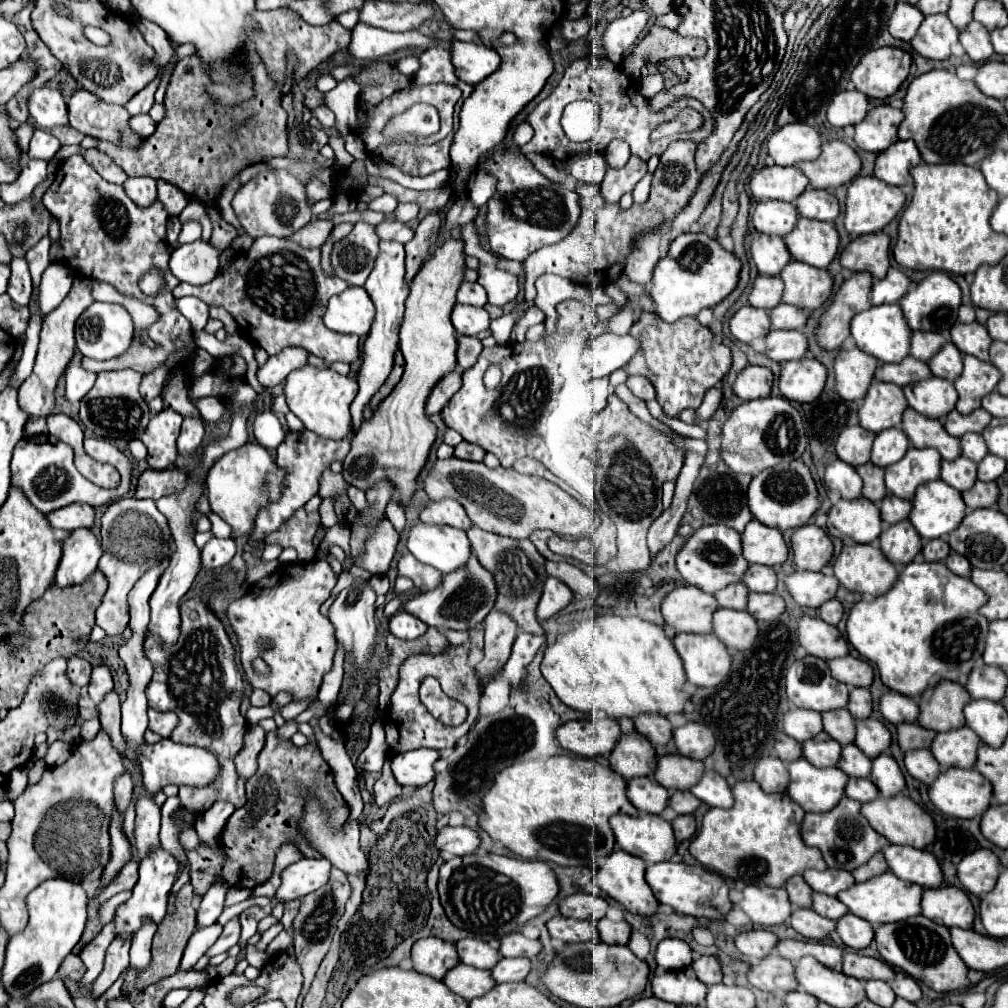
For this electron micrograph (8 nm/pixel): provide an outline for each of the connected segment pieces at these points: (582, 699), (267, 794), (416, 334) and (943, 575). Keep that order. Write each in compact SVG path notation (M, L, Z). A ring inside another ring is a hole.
M604 614L596 618L582 618L572 626L570 632L560 634L554 644L548 644L540 670L556 696L570 708L582 712L604 710L610 718L634 718L640 712L656 712L668 716L670 712L682 712L688 694L684 694L682 684L686 682L682 660L674 650L672 640L666 638L662 626L636 616L616 616Z
M276 732L266 734L266 744L258 756L258 770L252 778L246 780L246 804L242 808L234 810L234 814L228 818L228 822L218 838L220 850L212 848L206 842L200 842L194 852L186 852L188 862L190 862L190 884L194 886L196 896L204 896L208 892L208 888L218 880L226 882L230 888L250 888L252 890L258 884L264 884L272 876L274 856L280 850L280 846L286 842L298 842L296 840L296 816L300 816L300 796L296 796L296 788L292 788L292 780L304 780L304 784L308 784L308 788L316 788L320 792L320 800L324 800L324 804L328 804L328 808L332 808L332 816L334 816L332 820L336 820L336 824L340 824L340 820L346 820L346 816L350 814L350 808L348 808L346 800L342 798L342 794L338 792L338 788L334 784L334 774L332 774L330 766L326 764L326 760L322 758L322 752L318 746L296 748L292 742L278 742Z
M446 240L434 250L410 284L404 324L400 326L400 352L406 358L406 370L396 390L380 404L370 420L364 420L352 440L352 450L344 460L342 476L356 488L364 490L380 478L396 484L396 498L408 504L416 490L416 478L426 464L428 452L436 440L436 426L424 412L432 384L456 368L456 336L450 312L456 304L456 288L464 270L464 242Z
M910 562L886 594L874 600L860 600L852 606L846 620L846 634L858 654L878 666L880 678L890 690L918 698L928 686L940 680L960 682L982 658L988 632L988 620L978 614L982 604L986 604L982 590L970 580L950 572L944 562Z

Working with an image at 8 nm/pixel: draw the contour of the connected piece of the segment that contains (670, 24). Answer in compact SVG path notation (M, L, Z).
M670 12L670 14L664 14L664 16L656 18L656 26L666 26L670 30L676 30L678 24L680 24L680 14L678 12Z

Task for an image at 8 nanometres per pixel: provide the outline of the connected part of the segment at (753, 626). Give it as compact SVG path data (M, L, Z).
M718 608L712 618L712 632L730 650L744 650L752 646L752 640L758 632L758 624L744 610Z

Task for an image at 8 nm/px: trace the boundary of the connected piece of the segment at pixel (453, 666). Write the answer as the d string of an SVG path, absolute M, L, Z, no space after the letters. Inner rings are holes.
M452 646L444 654L414 654L408 656L402 666L400 666L400 682L390 698L388 710L382 714L384 730L386 730L386 744L388 744L388 756L396 756L408 750L416 748L434 748L434 750L444 750L444 748L454 748L458 738L462 738L470 726L478 718L478 702L480 702L480 680L476 678L476 668L468 664L468 650L464 646ZM426 676L434 676L440 680L442 690L462 702L468 708L468 718L462 726L444 726L440 720L436 720L426 706L420 702L418 690L420 684ZM460 684L464 690L460 690Z

